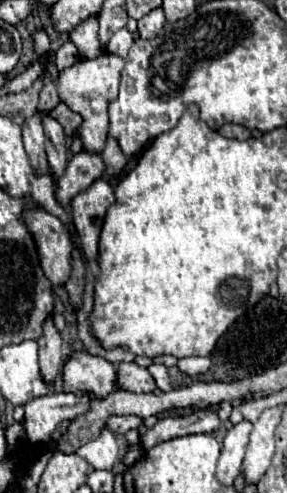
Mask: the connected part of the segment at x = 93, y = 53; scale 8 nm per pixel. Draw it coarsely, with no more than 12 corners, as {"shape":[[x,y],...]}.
{"shape":[[97,16],[81,20],[69,32],[81,58],[105,52],[97,36]]}

